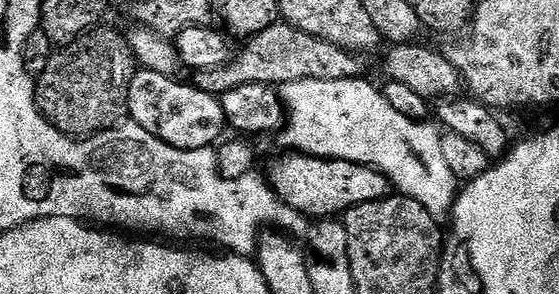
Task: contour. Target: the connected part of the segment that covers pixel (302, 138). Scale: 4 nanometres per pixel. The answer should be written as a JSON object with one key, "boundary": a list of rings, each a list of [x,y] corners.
{"boundary":[[[366,77],[349,80],[297,80],[287,82],[281,88],[281,97],[285,107],[285,125],[281,131],[284,147],[314,158],[336,158],[346,162],[356,162],[362,166],[371,166],[386,174],[387,181],[405,198],[417,200],[437,220],[450,215],[457,197],[457,179],[441,153],[443,134],[438,125],[430,121],[414,122],[409,116],[401,116],[393,104],[383,97],[380,87],[367,82]]]}

